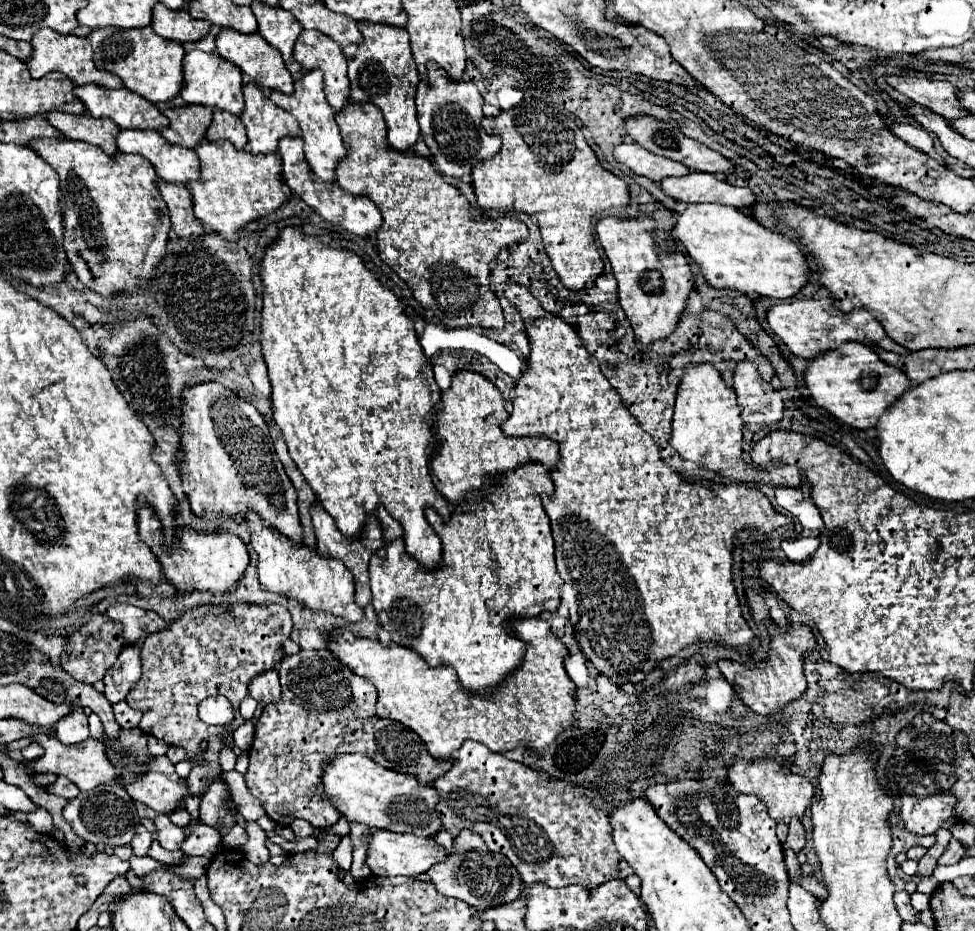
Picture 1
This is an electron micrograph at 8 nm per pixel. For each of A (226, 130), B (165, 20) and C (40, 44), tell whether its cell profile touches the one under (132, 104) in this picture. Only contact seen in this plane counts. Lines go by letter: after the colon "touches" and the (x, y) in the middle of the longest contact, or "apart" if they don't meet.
A: apart
B: apart
C: touches (99, 86)

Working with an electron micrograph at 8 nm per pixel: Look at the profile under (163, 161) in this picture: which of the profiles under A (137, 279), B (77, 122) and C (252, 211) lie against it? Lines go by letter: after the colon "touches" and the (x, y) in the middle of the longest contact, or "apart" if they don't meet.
A: touches (144, 157)
B: touches (115, 140)
C: touches (199, 168)

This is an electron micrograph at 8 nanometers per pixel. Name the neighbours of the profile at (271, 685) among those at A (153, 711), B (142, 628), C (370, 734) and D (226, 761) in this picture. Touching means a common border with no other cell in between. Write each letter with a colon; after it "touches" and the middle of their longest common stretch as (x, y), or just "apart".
A: touches (255, 676)
B: apart
C: touches (280, 689)
D: apart

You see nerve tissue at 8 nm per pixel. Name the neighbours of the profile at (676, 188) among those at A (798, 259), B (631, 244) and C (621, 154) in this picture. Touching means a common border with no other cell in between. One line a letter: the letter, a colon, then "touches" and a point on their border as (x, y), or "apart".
A: touches (721, 204)
B: apart
C: touches (674, 176)

